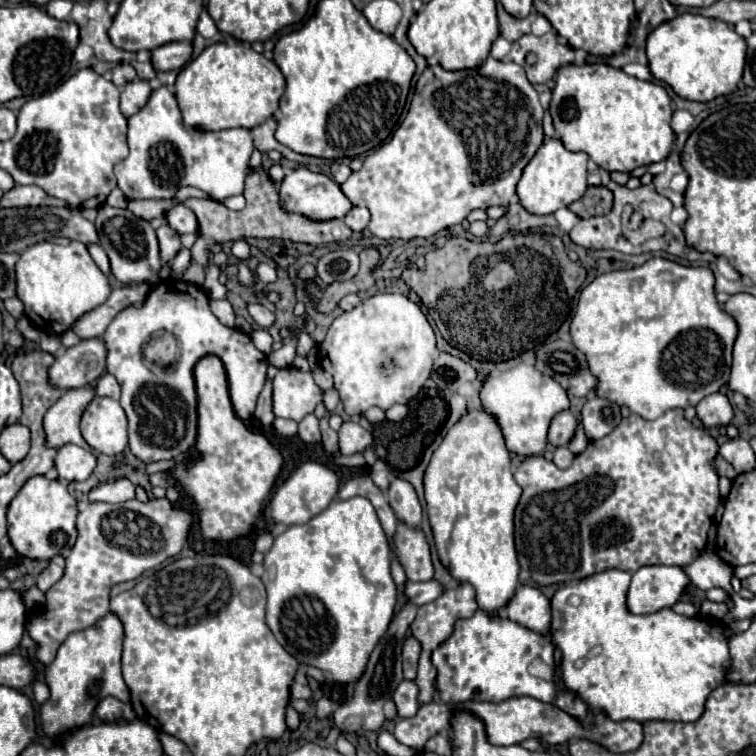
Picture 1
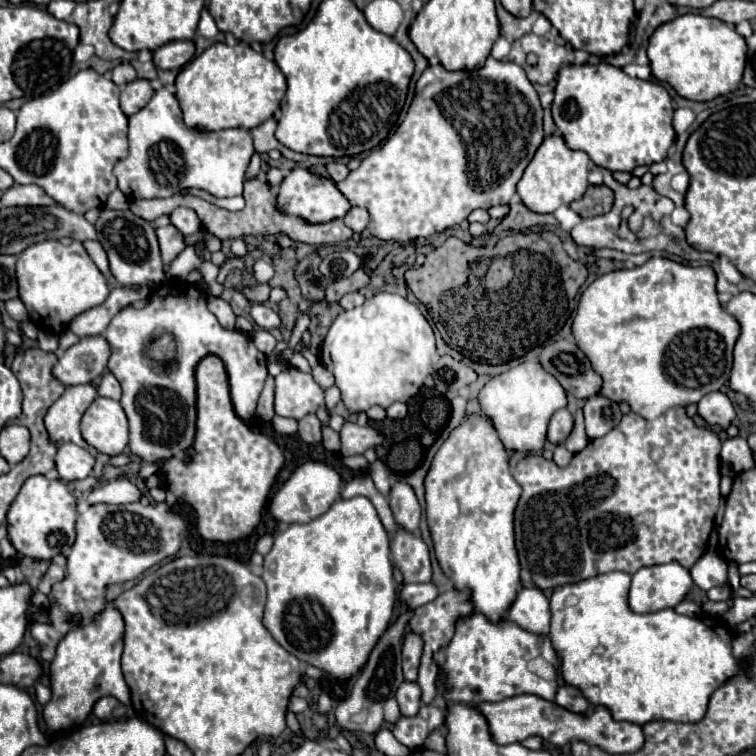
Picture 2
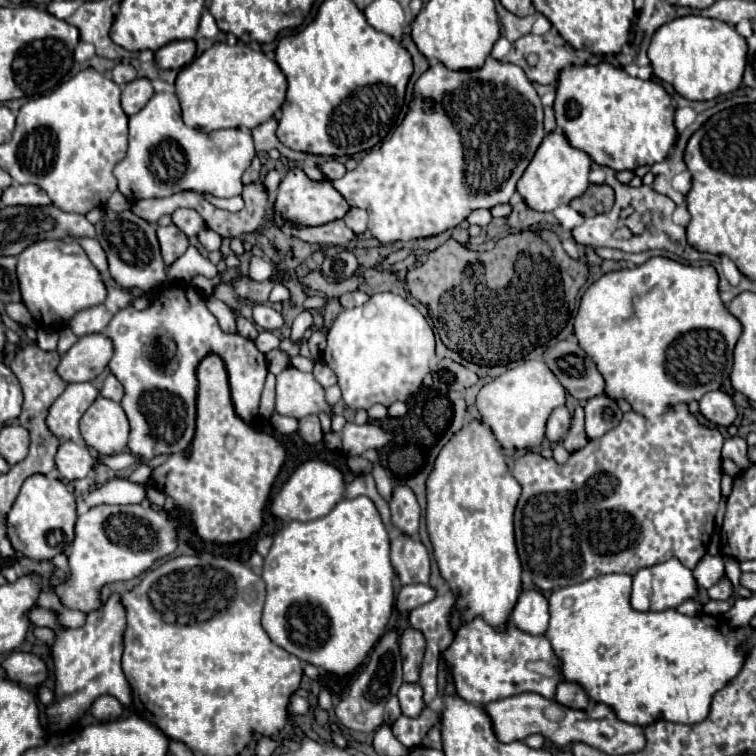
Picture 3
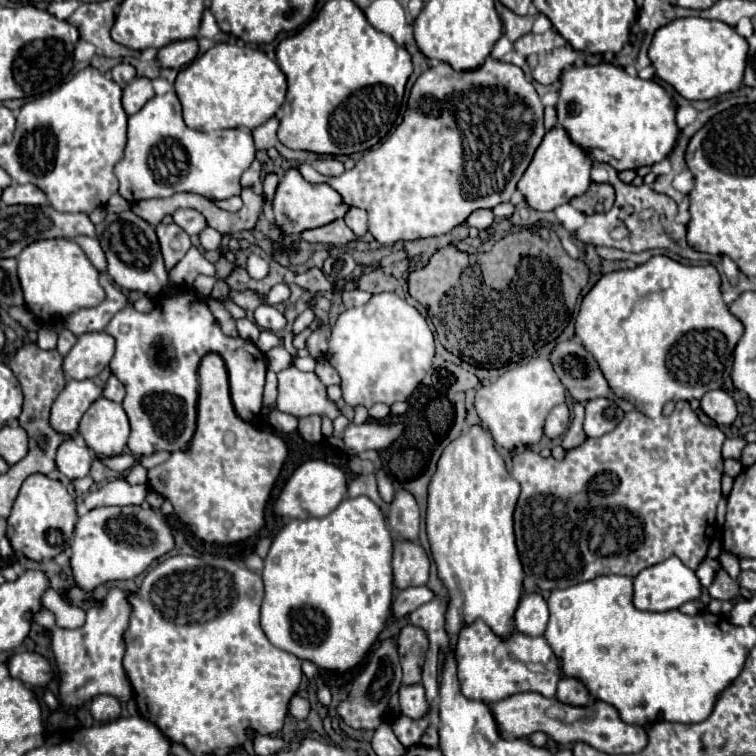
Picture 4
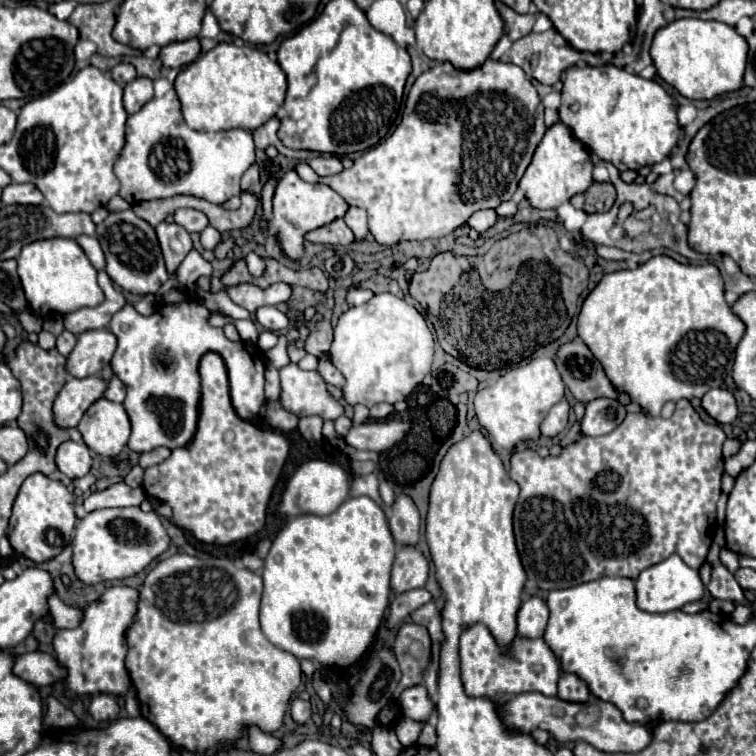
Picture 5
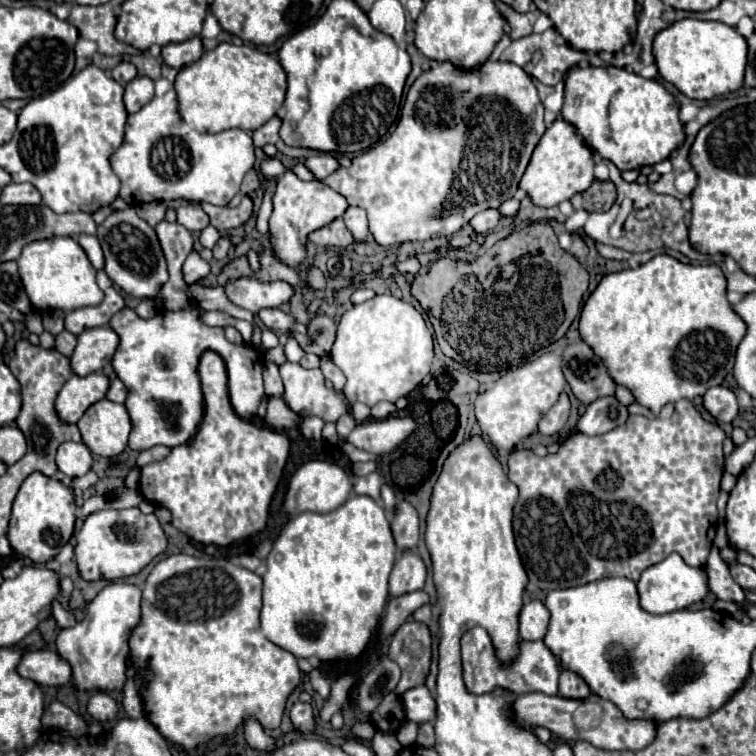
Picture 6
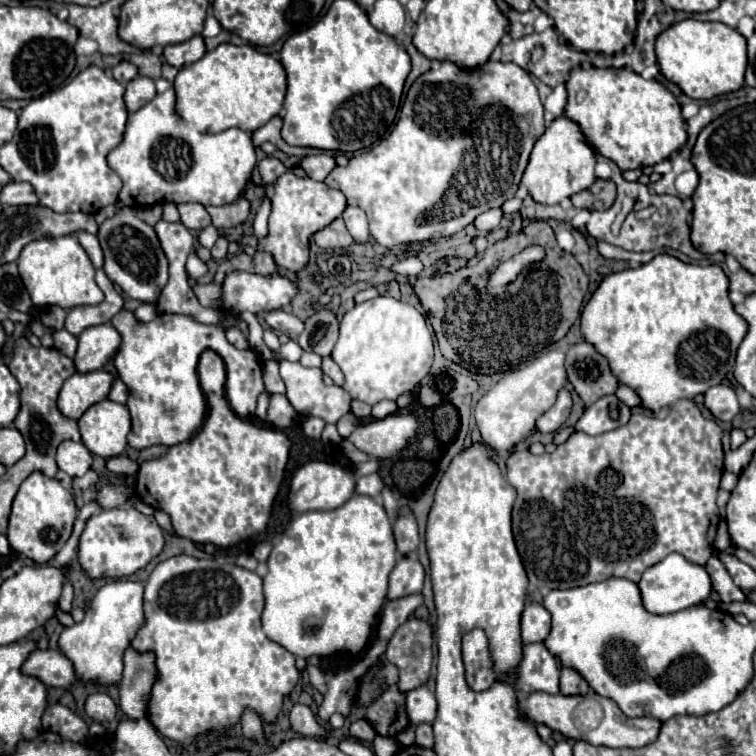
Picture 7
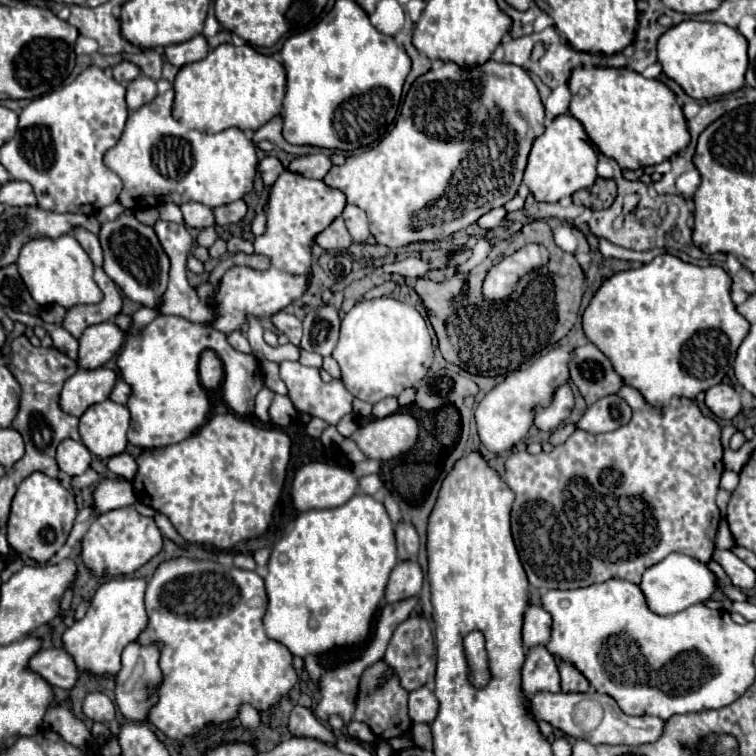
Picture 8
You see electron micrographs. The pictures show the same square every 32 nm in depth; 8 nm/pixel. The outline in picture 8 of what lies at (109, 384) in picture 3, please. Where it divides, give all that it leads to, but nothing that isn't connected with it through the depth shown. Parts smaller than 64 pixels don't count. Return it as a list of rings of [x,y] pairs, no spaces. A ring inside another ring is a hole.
[[[118,378],[116,384],[114,384],[114,388],[112,388],[112,392],[110,392],[110,400],[112,402],[118,402],[118,404],[126,404],[128,402],[128,396],[130,396],[128,384],[122,378]]]

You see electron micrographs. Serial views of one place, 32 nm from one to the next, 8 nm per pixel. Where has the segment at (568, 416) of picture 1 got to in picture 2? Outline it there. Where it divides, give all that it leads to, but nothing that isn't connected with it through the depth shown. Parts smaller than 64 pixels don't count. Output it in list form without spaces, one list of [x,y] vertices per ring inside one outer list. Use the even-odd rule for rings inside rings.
[[[562,408],[558,412],[554,412],[552,420],[550,420],[550,426],[548,426],[548,440],[558,446],[558,444],[564,444],[566,438],[572,434],[572,428],[574,428],[574,416]]]

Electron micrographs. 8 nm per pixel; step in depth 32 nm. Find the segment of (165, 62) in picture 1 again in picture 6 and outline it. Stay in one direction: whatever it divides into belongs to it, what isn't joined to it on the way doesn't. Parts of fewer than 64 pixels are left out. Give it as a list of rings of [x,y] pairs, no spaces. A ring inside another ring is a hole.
[[[198,36],[192,40],[168,44],[162,48],[162,60],[166,66],[172,66],[172,68],[182,68],[186,64],[192,64],[200,56],[202,56],[202,42]]]

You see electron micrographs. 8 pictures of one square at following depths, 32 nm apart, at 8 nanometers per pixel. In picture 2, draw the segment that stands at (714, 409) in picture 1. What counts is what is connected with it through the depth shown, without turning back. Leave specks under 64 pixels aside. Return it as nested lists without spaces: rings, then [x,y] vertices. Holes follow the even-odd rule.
[[[710,392],[708,396],[704,396],[704,400],[700,400],[698,404],[698,414],[704,418],[708,426],[720,428],[728,428],[736,416],[730,398],[722,392]]]

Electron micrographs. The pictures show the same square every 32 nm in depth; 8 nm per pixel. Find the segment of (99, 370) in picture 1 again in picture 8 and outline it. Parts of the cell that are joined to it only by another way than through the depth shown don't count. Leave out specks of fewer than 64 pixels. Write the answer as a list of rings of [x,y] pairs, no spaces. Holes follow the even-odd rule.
[[[104,322],[104,324],[94,324],[84,330],[80,336],[80,350],[78,350],[78,366],[82,370],[94,370],[102,368],[110,358],[114,358],[124,342],[124,334],[116,324]]]

